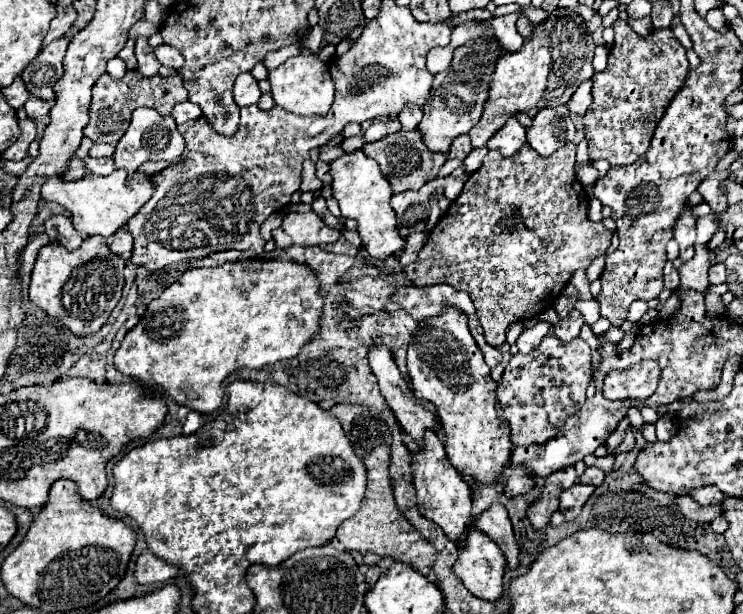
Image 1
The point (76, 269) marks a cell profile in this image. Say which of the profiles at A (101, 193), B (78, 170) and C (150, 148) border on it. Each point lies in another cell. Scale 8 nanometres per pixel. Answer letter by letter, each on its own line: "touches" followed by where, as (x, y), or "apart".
A: touches (96, 235)
B: apart
C: apart

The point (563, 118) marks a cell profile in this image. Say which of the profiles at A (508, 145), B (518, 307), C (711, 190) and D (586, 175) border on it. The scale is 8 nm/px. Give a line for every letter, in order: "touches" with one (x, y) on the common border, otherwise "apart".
A: touches (525, 134)
B: touches (547, 155)
C: apart
D: apart

